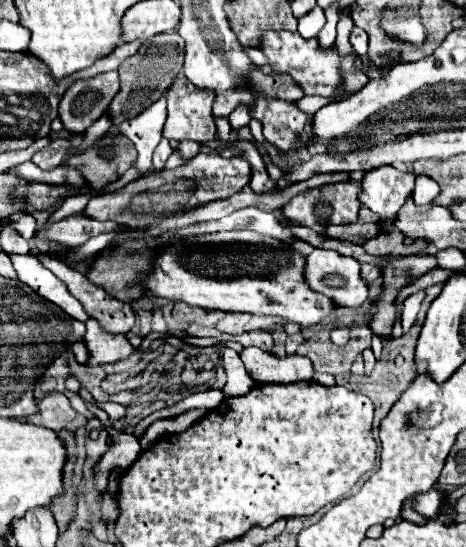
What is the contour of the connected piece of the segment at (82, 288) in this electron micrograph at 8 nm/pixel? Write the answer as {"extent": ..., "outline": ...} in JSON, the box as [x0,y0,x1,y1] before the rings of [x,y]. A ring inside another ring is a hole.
{"extent":[41,256,135,334],"outline":[[[41,256],[41,262],[59,280],[65,282],[69,292],[83,304],[85,312],[101,324],[101,328],[105,332],[109,332],[109,334],[127,334],[133,328],[135,312],[133,312],[131,304],[107,296],[103,288],[99,288],[99,286],[91,284],[89,280],[85,280],[85,276],[79,270],[73,270],[73,268],[65,266],[63,262],[55,260],[55,258]]]}

